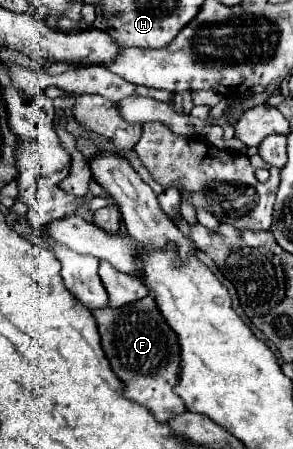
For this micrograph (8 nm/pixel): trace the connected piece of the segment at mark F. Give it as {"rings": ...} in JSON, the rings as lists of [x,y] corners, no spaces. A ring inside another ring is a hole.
{"rings":[[[147,295],[119,309],[95,309],[93,317],[99,327],[101,347],[111,363],[113,373],[123,383],[121,393],[127,399],[147,407],[159,423],[165,423],[177,413],[183,413],[185,403],[179,399],[179,395],[173,393],[175,375],[179,369],[179,343],[167,323],[163,329],[163,317],[157,311],[153,297]]]}

